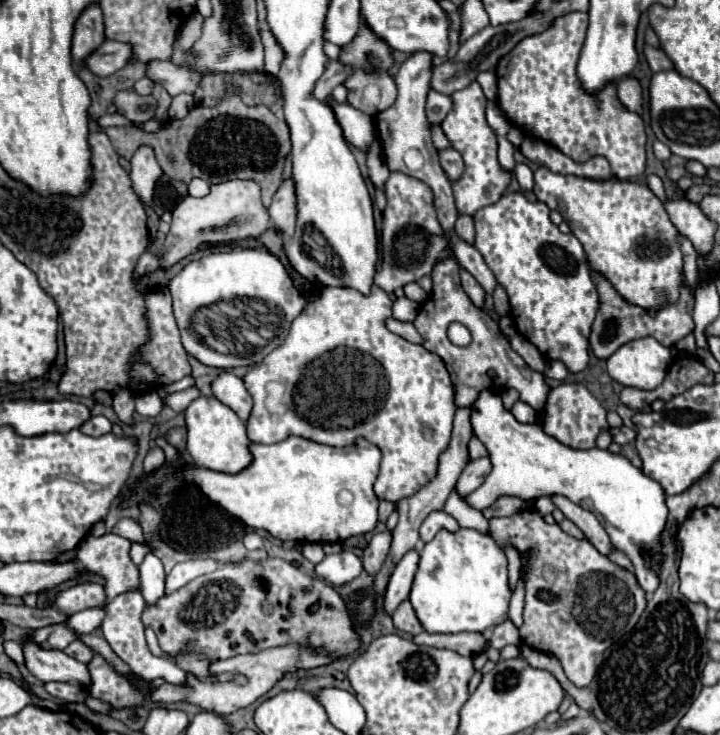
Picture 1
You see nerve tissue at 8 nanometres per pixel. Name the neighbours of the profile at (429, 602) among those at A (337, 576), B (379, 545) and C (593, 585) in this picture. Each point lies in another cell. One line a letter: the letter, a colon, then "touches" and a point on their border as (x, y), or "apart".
A: apart
B: apart
C: touches (496, 542)

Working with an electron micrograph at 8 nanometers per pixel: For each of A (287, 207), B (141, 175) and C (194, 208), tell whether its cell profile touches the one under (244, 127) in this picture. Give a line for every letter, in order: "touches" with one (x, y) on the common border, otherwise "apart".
A: touches (274, 192)
B: touches (154, 153)
C: touches (245, 178)

